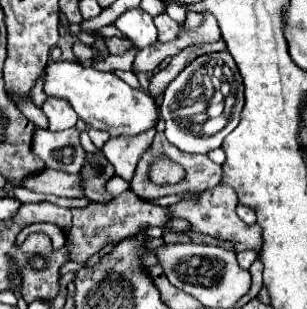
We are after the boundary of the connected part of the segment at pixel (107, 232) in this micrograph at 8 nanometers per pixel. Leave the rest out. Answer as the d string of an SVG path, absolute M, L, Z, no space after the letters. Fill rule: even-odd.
M124 191L120 197L108 203L90 203L86 207L72 207L72 229L68 233L68 259L84 265L92 255L100 253L106 245L118 243L126 237L138 235L148 227L166 227L172 219L160 205L138 199L132 191Z

